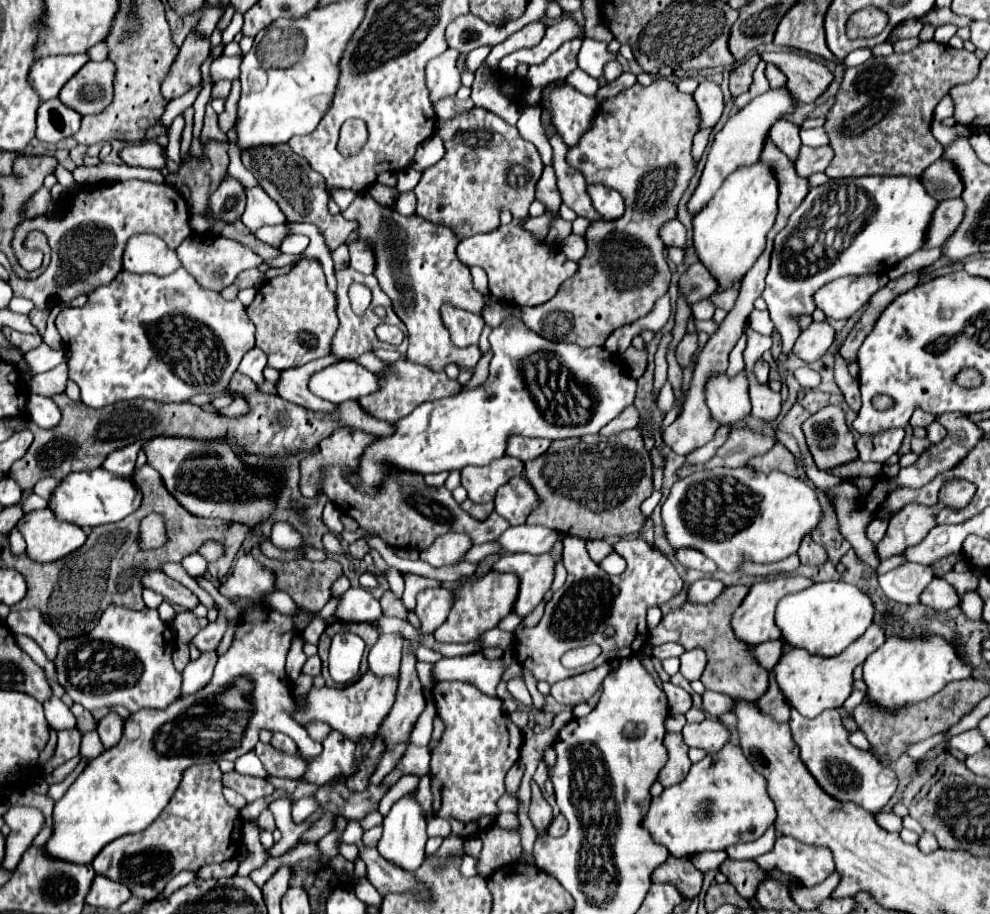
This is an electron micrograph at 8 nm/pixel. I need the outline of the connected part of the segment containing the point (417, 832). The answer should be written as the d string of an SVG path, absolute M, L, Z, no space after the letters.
M411 793L403 795L387 813L385 821L383 821L383 837L377 845L379 853L389 859L391 863L399 865L405 871L415 871L421 867L421 863L425 861L425 841L427 841L427 831L425 831L427 823L425 823L425 811L423 807L415 801L415 797Z

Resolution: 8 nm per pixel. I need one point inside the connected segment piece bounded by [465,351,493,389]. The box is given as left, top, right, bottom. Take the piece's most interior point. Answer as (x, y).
(481, 371)

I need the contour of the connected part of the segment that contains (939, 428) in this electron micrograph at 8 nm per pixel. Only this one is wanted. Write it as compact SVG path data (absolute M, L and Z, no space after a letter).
M933 423L933 425L929 425L927 427L927 439L931 441L931 443L939 443L939 441L943 441L947 437L947 429L941 425L941 423Z

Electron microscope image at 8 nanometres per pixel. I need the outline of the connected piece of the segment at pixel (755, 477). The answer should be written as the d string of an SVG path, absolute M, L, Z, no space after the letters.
M717 467L709 473L693 473L681 481L677 481L671 489L671 495L663 503L663 527L667 541L675 547L695 547L711 557L719 569L727 573L737 573L739 565L747 561L755 563L775 563L793 553L797 553L803 537L813 533L815 527L823 519L823 511L817 499L817 493L795 477L773 471L773 473L757 473L753 469L727 469Z

